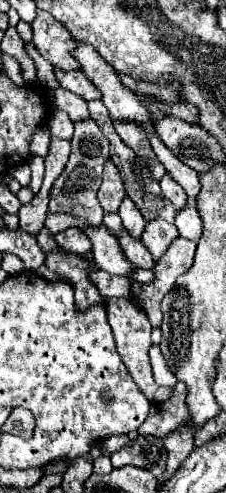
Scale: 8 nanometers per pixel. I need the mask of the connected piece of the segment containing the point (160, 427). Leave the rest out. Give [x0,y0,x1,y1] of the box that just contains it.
[138,381,190,437]

